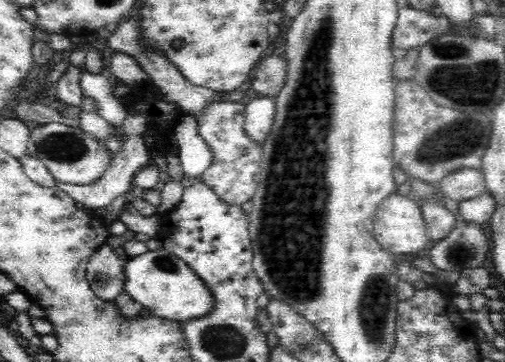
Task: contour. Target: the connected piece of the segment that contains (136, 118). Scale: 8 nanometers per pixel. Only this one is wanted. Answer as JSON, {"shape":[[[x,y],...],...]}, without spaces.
{"shape":[[[126,108],[127,115],[124,120],[124,141],[122,141],[120,150],[113,155],[110,160],[108,170],[102,174],[102,178],[98,178],[92,184],[66,184],[57,181],[56,186],[59,190],[66,192],[77,204],[83,205],[85,209],[100,209],[109,207],[113,201],[119,196],[125,196],[133,186],[133,178],[137,170],[140,170],[150,160],[149,151],[144,144],[143,135],[148,130],[147,118],[144,111],[140,109]]]}

